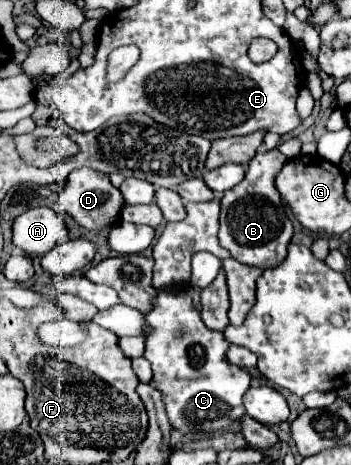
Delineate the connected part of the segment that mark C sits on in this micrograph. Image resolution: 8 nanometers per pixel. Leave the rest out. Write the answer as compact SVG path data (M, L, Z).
M185 290L159 292L153 298L151 312L145 314L145 320L147 320L151 332L145 336L145 354L143 356L153 366L153 386L163 394L163 402L165 402L165 410L167 410L171 428L175 428L183 434L197 434L197 432L215 434L215 432L225 432L233 424L237 424L239 418L245 414L245 406L243 406L241 398L251 384L251 376L247 370L227 362L225 352L229 348L229 342L225 340L223 332L209 330L201 322L199 312L195 310L191 296Z

